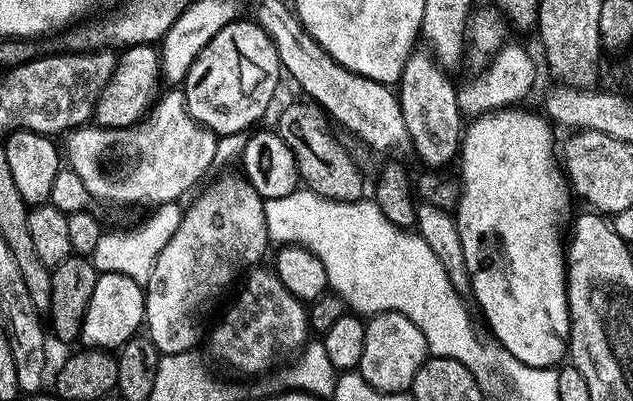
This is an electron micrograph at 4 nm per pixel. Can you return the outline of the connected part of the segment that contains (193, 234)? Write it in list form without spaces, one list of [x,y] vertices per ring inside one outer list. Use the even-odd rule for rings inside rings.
[[[219,181],[216,183],[215,188],[210,188],[198,201],[195,202],[191,208],[185,209],[185,216],[183,218],[182,225],[176,232],[176,236],[168,243],[164,252],[160,254],[160,258],[157,259],[156,266],[153,267],[152,278],[144,286],[146,289],[146,330],[152,340],[153,344],[157,346],[157,350],[163,356],[179,356],[182,353],[195,351],[194,349],[200,340],[200,330],[196,326],[196,316],[198,310],[203,304],[208,304],[212,300],[216,299],[218,294],[222,293],[232,282],[232,278],[236,272],[245,273],[247,270],[253,269],[266,256],[266,251],[272,248],[272,243],[269,238],[268,226],[266,225],[265,203],[262,202],[247,202],[244,200],[233,199],[230,190],[224,183]]]

